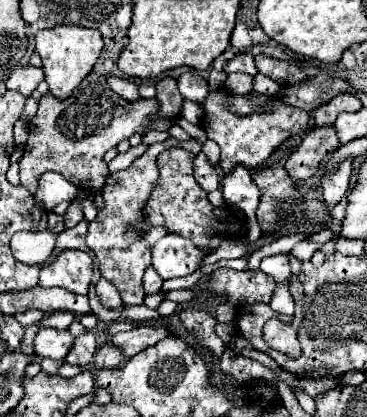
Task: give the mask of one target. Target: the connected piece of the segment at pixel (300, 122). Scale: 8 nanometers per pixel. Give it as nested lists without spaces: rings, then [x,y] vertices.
[[[220,88],[210,90],[208,98],[202,102],[202,128],[206,130],[206,136],[218,142],[218,146],[222,148],[220,166],[224,168],[224,172],[230,172],[236,164],[258,168],[286,138],[310,128],[310,114],[302,108],[284,108],[284,104],[272,104],[272,112],[256,112],[256,116],[232,116],[232,112],[224,108],[224,100],[228,100],[228,90]]]

